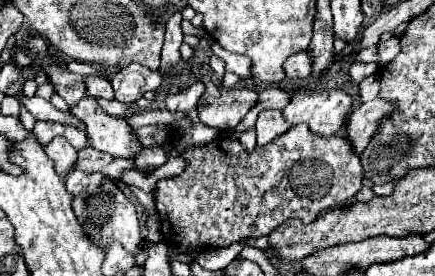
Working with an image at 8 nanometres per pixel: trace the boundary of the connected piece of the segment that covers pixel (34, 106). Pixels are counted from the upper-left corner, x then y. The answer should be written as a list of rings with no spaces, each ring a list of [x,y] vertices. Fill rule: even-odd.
[[[23,91],[17,95],[17,99],[27,107],[27,111],[31,111],[31,115],[33,115],[35,119],[43,119],[43,121],[59,121],[59,123],[67,123],[67,125],[73,125],[73,127],[85,131],[83,125],[79,125],[79,121],[75,121],[75,117],[71,117],[69,113],[57,109],[51,101],[45,101],[45,99],[37,97],[37,95],[27,97]]]

